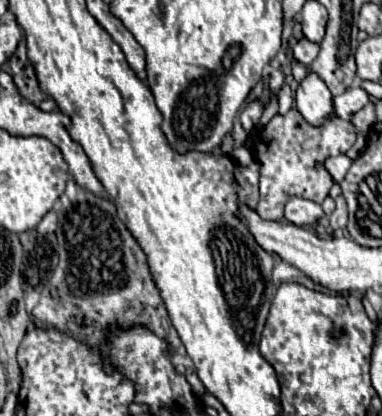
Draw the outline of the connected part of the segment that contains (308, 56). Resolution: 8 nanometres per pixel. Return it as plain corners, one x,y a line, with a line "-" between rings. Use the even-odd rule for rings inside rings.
302,37
296,45
294,45
294,59
298,59
300,63
304,63
306,67
316,59
316,55
318,55
318,51
320,51
320,45
318,43
312,43
312,41
308,41
306,37

